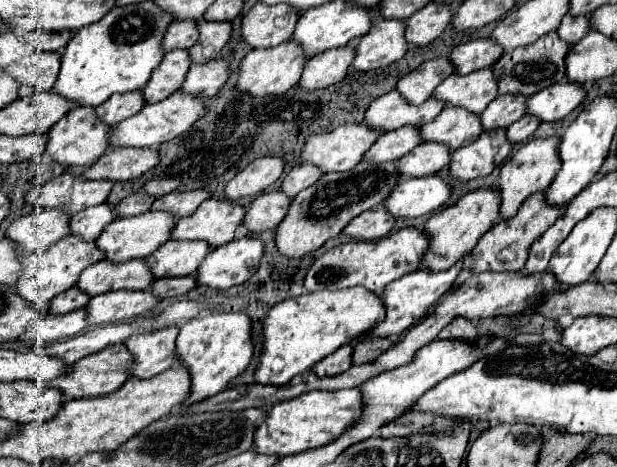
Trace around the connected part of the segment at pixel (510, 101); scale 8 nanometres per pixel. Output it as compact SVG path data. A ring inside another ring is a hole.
M513 94L499 96L481 114L483 130L507 128L507 126L511 126L511 122L523 118L525 114L527 114L527 98L513 96Z

